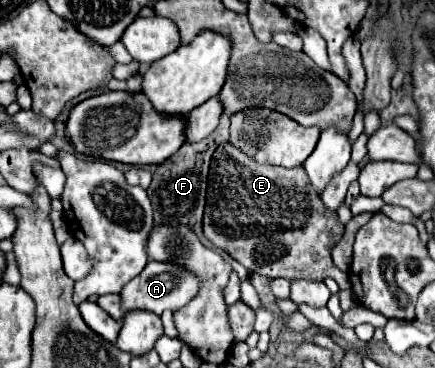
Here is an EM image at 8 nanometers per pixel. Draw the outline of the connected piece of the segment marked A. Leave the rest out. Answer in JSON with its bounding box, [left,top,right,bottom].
[121,261,197,315]

